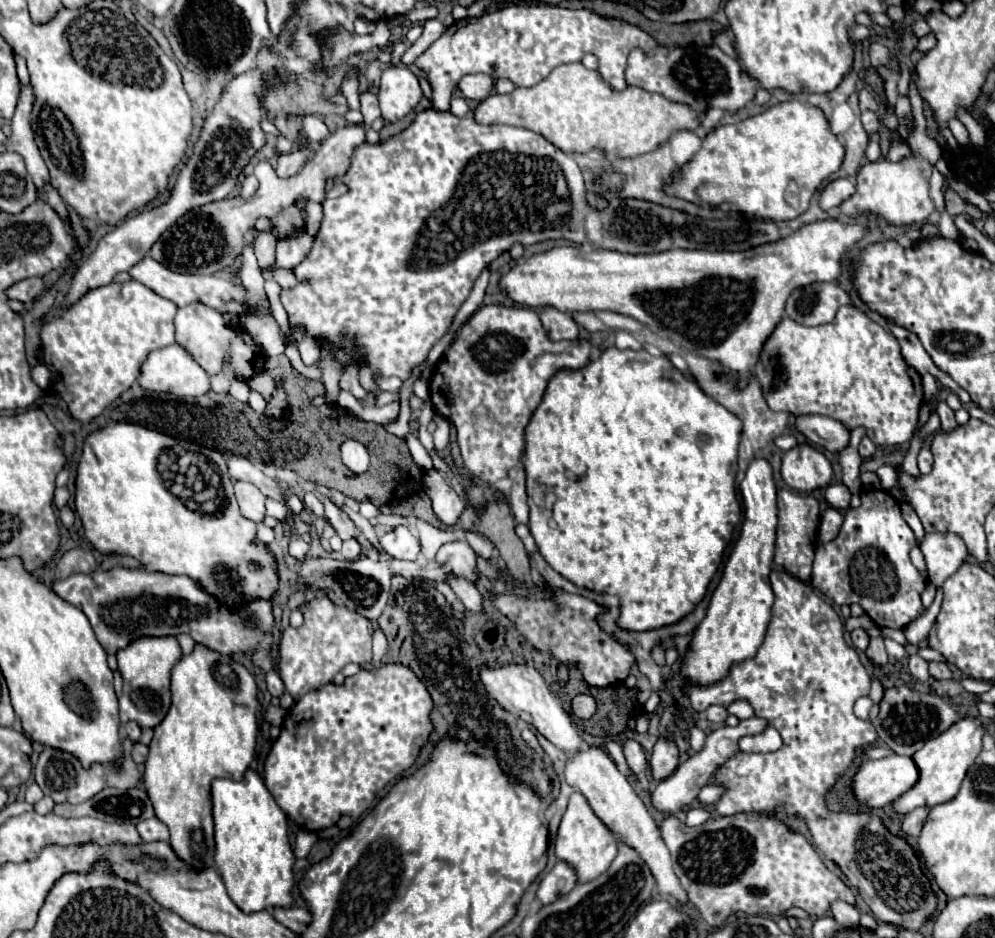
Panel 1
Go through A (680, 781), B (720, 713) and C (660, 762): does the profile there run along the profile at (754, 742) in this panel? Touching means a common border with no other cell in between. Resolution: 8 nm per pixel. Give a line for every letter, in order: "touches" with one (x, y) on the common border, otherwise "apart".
A: touches (751, 735)
B: apart
C: apart

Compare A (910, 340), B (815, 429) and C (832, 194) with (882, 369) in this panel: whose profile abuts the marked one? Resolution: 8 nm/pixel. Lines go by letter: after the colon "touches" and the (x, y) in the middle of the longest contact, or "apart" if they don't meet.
A: touches (900, 351)
B: touches (827, 417)
C: apart

